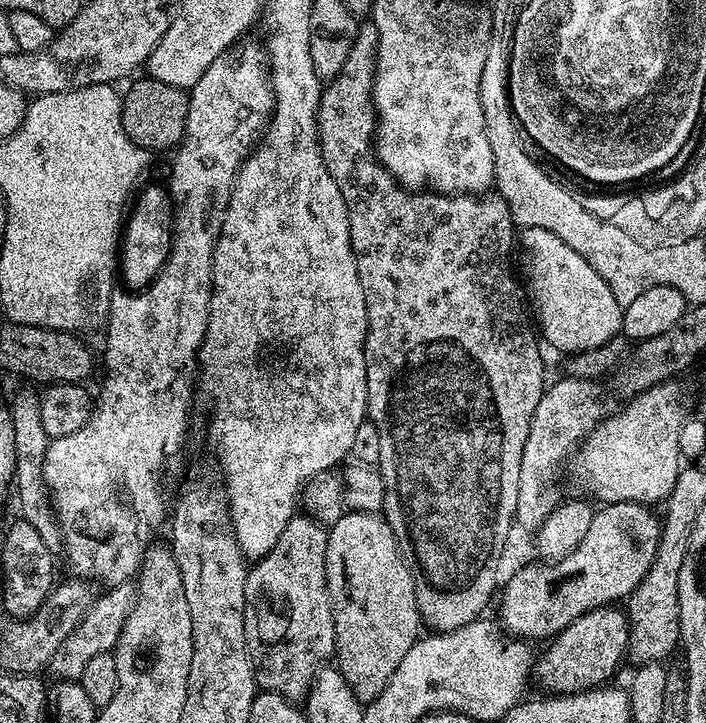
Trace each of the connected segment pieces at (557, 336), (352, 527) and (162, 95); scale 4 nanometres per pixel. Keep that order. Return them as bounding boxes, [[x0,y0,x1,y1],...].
[[518,228,618,354],[326,510,422,702],[119,76,188,152]]

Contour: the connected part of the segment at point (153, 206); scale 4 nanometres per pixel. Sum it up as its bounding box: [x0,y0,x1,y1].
[120,185,175,290]

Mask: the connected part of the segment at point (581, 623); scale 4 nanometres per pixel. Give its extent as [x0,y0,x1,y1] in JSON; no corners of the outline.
[534,606,628,696]

